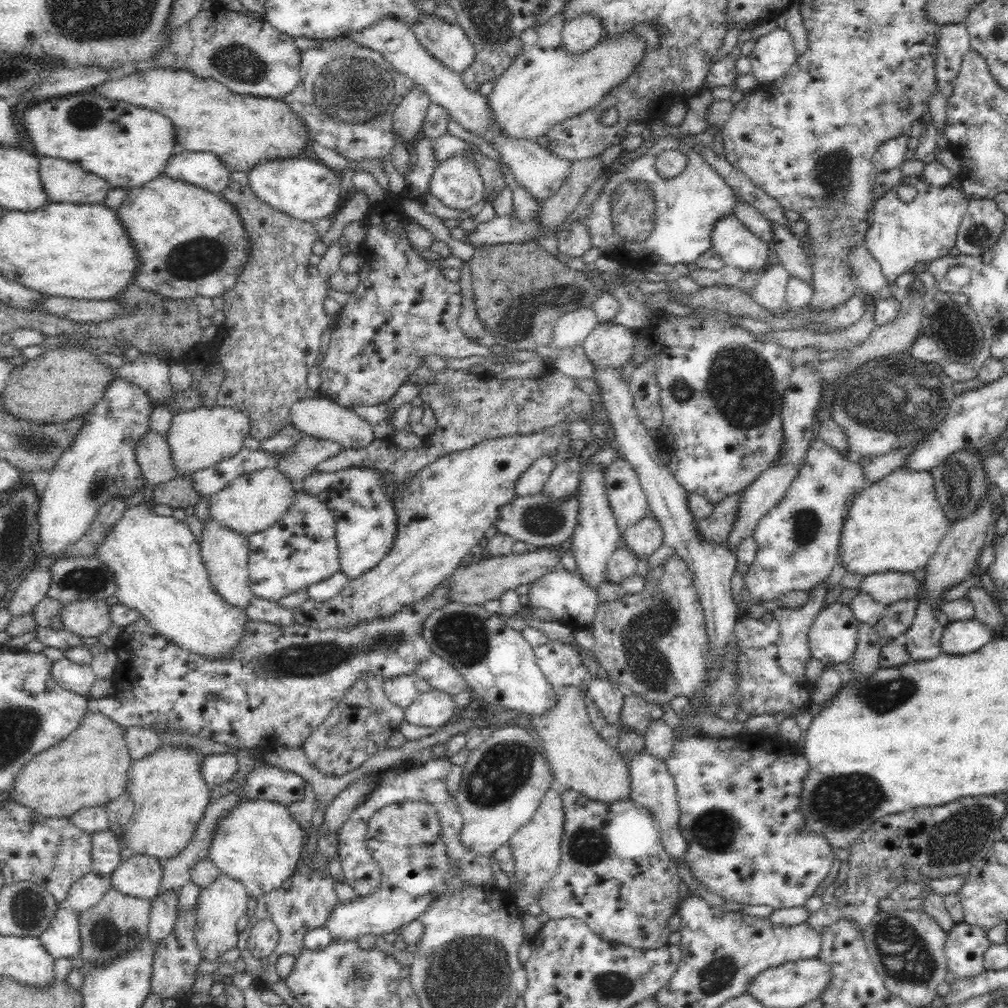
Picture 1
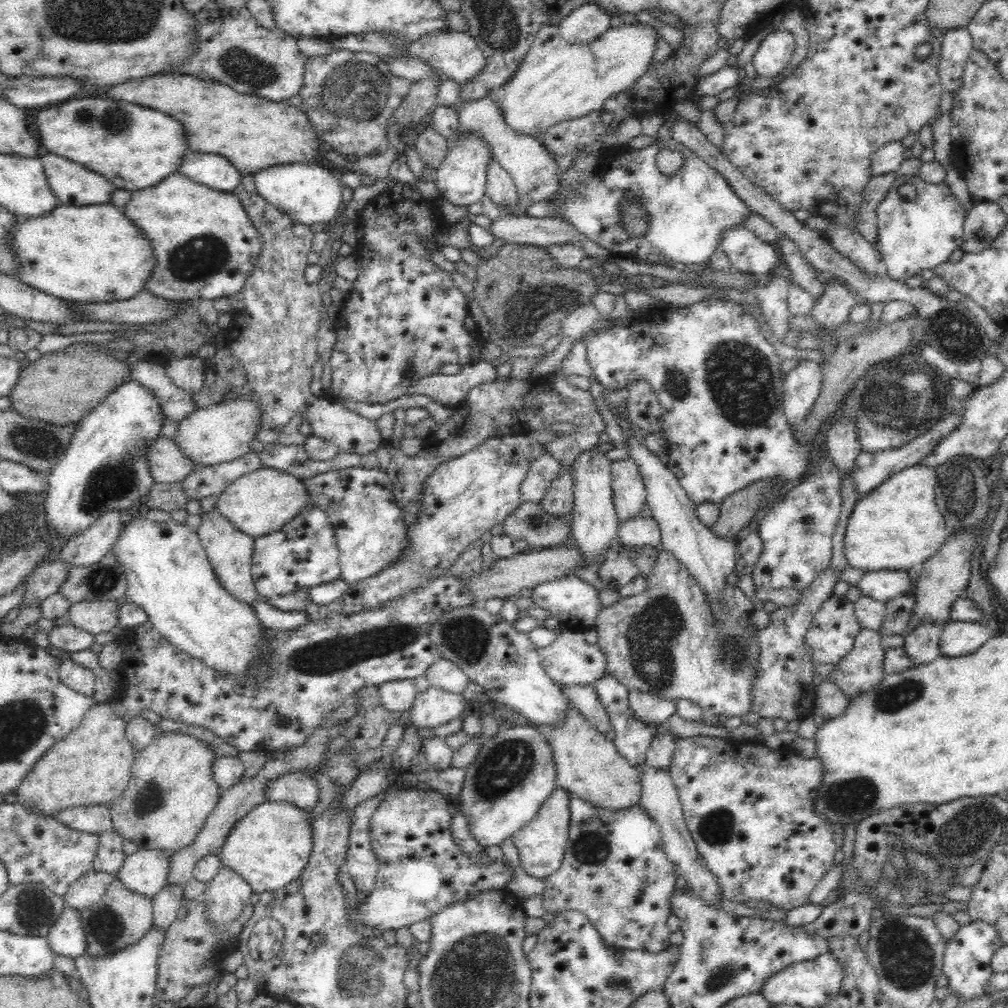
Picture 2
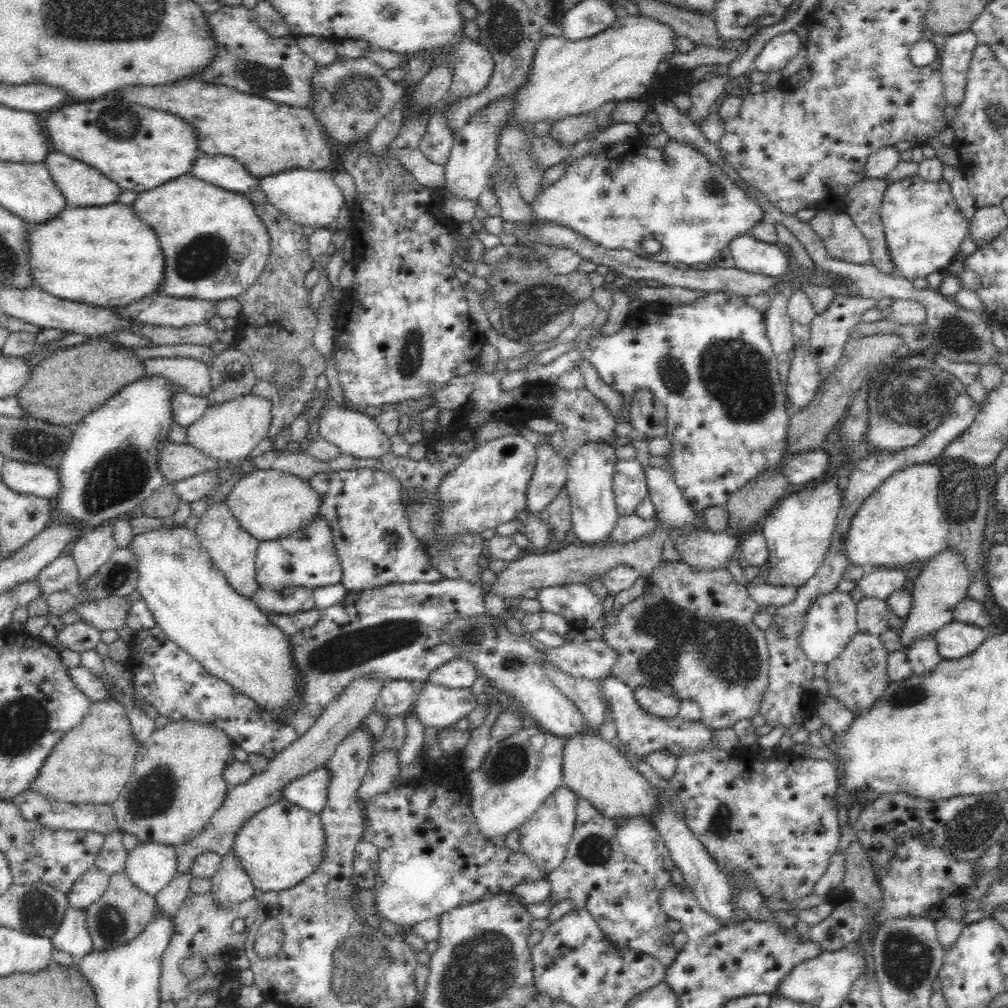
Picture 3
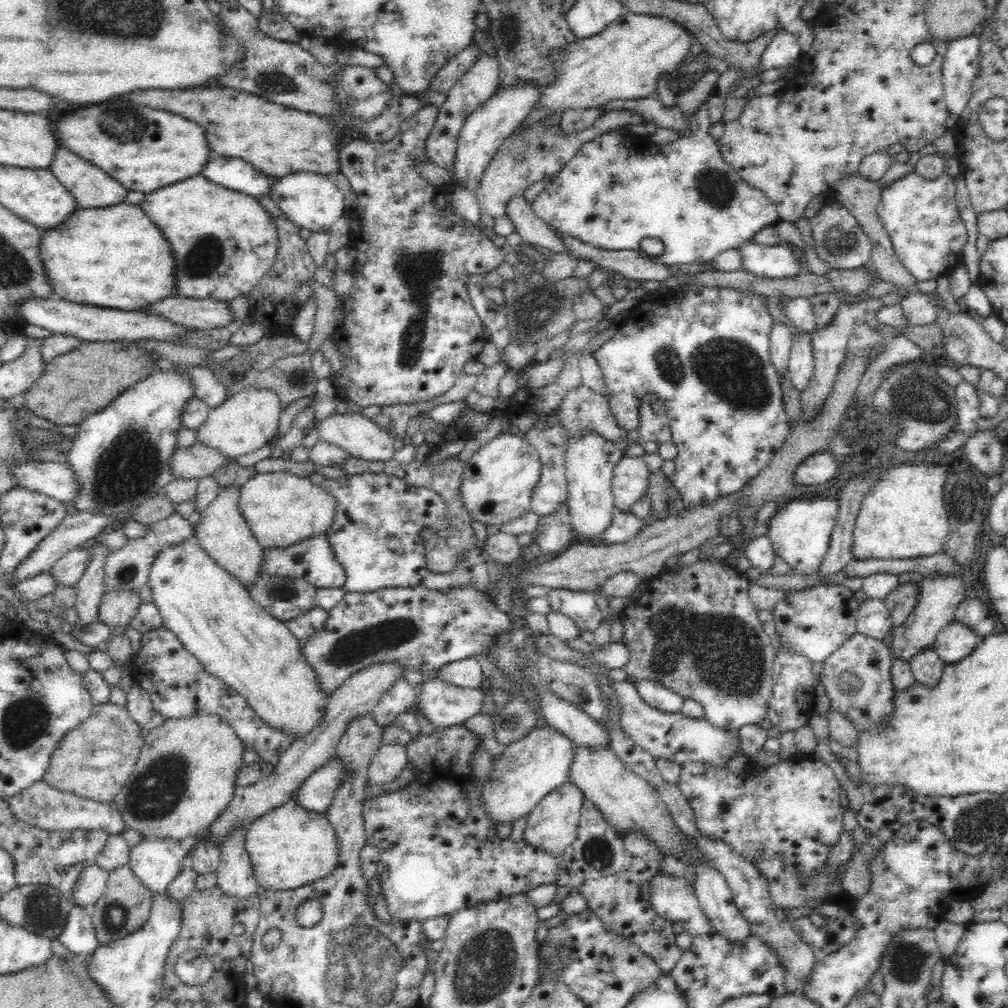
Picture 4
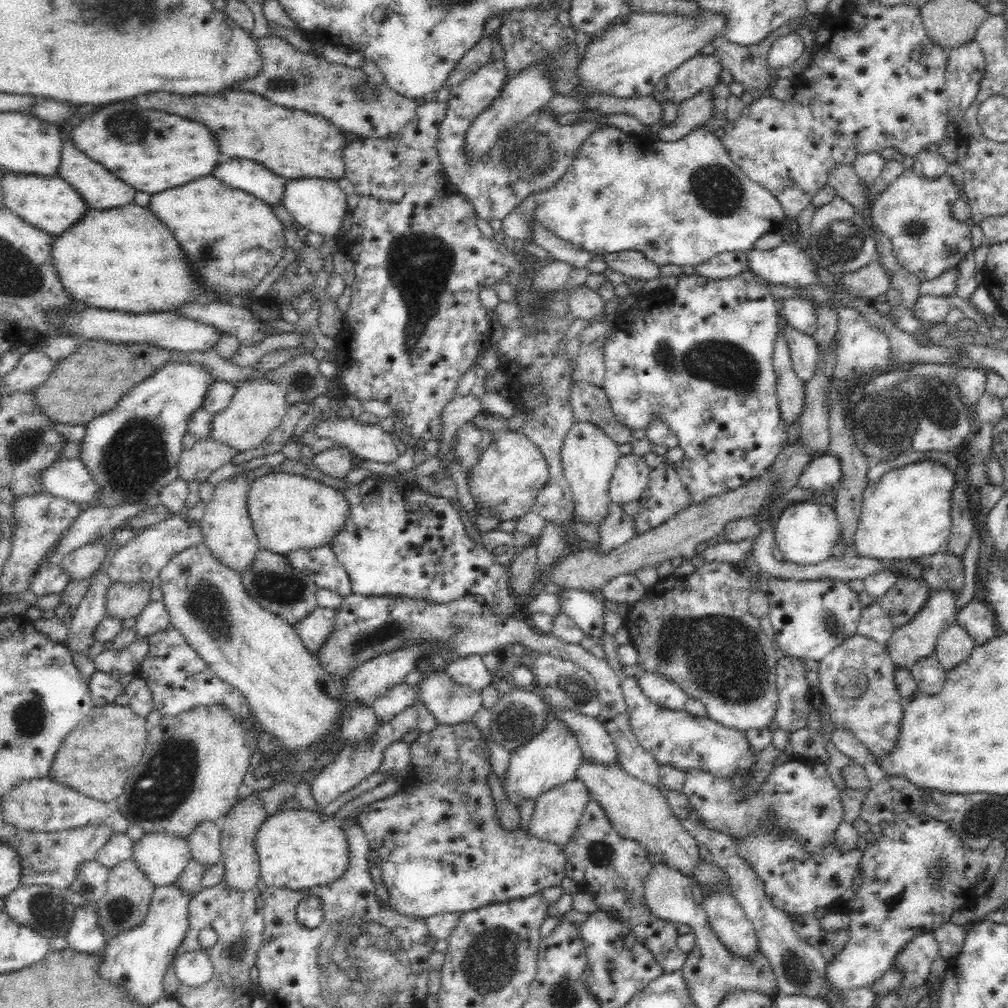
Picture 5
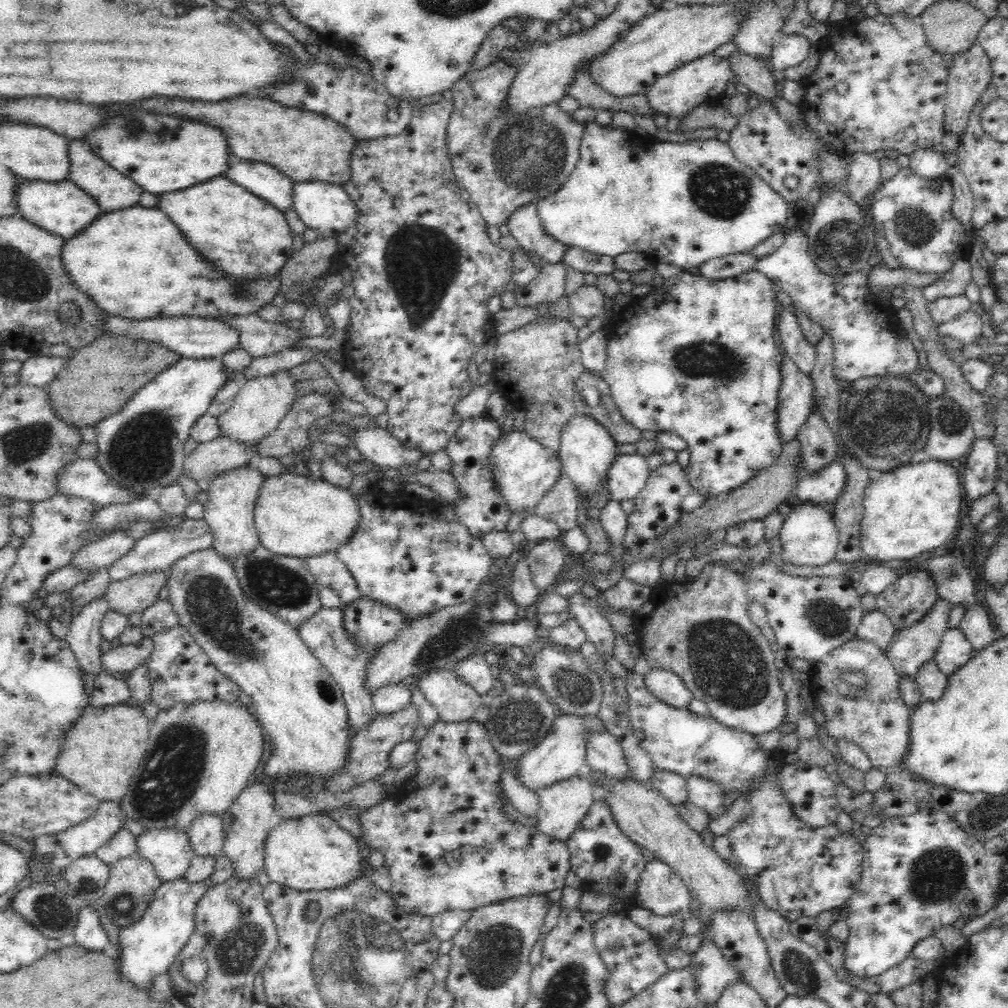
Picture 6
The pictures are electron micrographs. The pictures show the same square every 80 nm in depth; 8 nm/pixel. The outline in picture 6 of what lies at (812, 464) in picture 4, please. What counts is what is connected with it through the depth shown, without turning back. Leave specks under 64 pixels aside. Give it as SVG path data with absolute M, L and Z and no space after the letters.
M838 460L822 466L816 472L808 472L800 478L798 500L817 504L836 502L836 496L842 492L845 476L846 471Z

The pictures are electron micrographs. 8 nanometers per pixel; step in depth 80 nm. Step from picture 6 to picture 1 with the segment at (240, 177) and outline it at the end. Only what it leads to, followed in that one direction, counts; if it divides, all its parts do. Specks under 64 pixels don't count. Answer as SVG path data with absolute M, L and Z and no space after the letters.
M176 150L168 156L162 175L204 190L220 193L230 184L230 171L212 152Z

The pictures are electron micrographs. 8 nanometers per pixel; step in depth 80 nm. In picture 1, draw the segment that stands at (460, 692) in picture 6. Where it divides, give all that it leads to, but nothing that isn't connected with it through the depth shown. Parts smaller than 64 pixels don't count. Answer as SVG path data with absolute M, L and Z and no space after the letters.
M438 689L419 693L416 700L404 708L403 719L416 726L442 727L457 716L452 695Z

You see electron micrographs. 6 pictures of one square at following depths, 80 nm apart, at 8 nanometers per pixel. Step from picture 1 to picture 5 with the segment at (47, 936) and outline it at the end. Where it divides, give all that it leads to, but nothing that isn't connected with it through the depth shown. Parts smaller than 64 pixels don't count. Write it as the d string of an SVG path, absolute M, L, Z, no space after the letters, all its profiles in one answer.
M96 903L76 907L72 920L72 927L68 930L68 935L64 937L70 948L86 954L100 952L106 939L97 924Z

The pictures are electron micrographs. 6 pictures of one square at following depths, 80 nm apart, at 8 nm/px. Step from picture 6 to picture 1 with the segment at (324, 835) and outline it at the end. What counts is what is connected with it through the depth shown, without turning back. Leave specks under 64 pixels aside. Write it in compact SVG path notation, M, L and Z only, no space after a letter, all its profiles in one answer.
M244 800L224 819L217 821L212 841L208 844L208 858L220 872L242 883L249 897L257 900L291 877L304 860L306 832L298 826L284 805L266 800Z

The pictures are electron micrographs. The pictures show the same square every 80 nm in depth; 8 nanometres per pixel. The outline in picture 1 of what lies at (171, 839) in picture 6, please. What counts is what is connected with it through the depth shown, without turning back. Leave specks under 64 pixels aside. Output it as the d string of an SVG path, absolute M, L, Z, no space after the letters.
M132 856L130 860L120 863L117 868L110 874L110 888L114 887L120 894L132 896L139 899L152 900L158 894L160 888L160 880L162 880L163 862L153 858L152 856Z

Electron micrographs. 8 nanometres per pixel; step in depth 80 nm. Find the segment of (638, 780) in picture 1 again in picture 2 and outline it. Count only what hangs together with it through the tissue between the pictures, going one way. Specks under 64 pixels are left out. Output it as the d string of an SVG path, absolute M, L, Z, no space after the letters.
M645 760L635 766L638 769L641 786L639 805L641 808L644 808L645 812L648 812L648 815L652 817L652 821L660 828L661 839L664 842L664 851L668 861L674 863L676 873L680 877L685 878L688 888L696 896L699 896L710 906L719 908L720 900L722 900L720 885L716 883L716 877L706 869L705 861L698 855L696 843L694 843L690 832L686 829L686 824L683 820L683 809L669 771L663 768L654 768L645 762Z

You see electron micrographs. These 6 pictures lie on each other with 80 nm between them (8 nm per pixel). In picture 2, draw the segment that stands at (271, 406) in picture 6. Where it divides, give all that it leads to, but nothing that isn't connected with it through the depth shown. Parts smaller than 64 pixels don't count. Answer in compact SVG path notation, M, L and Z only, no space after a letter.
M236 399L225 403L220 402L213 407L197 408L194 412L190 412L186 418L182 418L176 424L176 436L172 440L183 456L194 462L197 468L231 462L249 452L250 442L257 436L256 430L260 426L258 418L260 418L260 409L254 401Z

